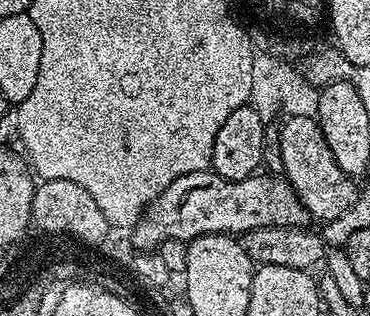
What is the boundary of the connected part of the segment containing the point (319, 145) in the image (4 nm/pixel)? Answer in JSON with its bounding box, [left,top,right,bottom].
[281,117,350,223]

